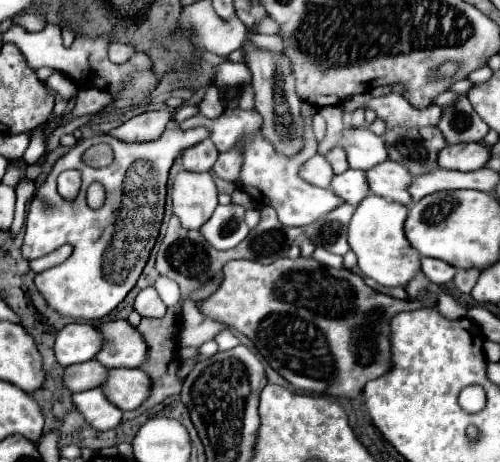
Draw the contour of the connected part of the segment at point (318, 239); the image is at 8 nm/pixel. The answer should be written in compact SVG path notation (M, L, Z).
M339 205L319 221L305 227L305 237L315 245L323 247L335 255L345 255L349 251L347 245L347 225L353 215L353 205Z

